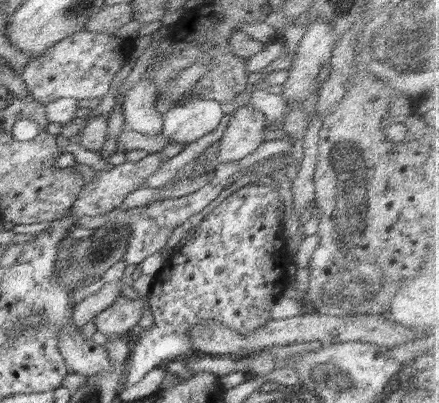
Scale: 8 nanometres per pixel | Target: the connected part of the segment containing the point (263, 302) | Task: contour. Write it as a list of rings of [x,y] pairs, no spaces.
[[[255,183],[245,185],[222,200],[195,226],[194,232],[188,233],[187,237],[182,239],[184,245],[168,257],[166,266],[157,273],[155,281],[152,282],[149,305],[154,324],[140,334],[134,343],[134,349],[128,354],[125,361],[127,378],[122,387],[138,383],[148,371],[156,367],[164,366],[178,357],[186,357],[194,349],[184,339],[187,331],[195,325],[217,320],[240,335],[250,335],[261,325],[268,324],[272,319],[272,305],[283,297],[290,282],[286,272],[290,257],[279,218],[279,205],[279,195],[272,186]]]

